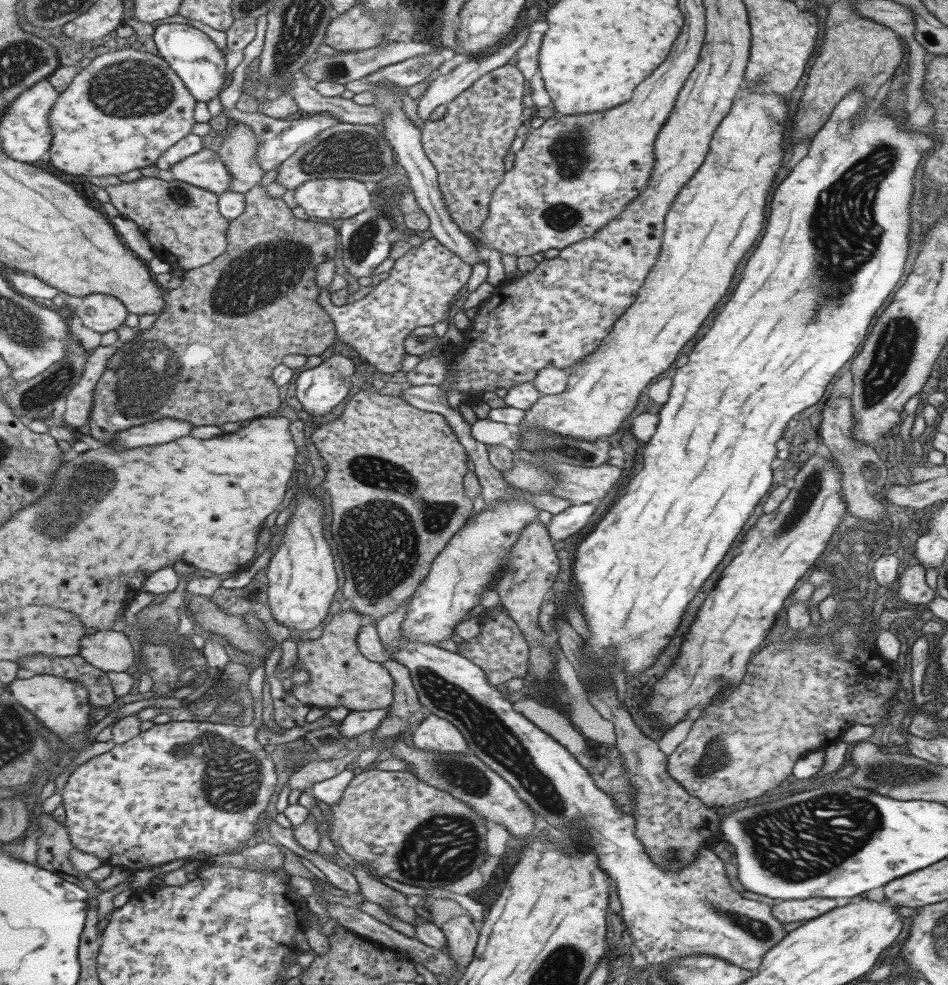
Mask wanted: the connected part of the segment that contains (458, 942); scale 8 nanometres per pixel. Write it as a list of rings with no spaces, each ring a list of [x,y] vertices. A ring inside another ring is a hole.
[[[454,916],[440,926],[445,937],[444,952],[458,968],[466,967],[473,958],[474,948],[478,937],[475,922],[465,916]]]

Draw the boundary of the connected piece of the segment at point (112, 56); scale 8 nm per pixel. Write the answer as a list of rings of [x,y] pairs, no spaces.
[[[121,44],[121,47],[116,51],[97,55],[87,66],[79,69],[79,72],[69,83],[68,88],[63,93],[59,93],[59,98],[54,103],[54,108],[51,109],[50,114],[50,135],[52,137],[50,146],[51,158],[48,159],[48,162],[50,162],[51,166],[67,174],[86,175],[88,179],[98,176],[116,176],[117,174],[129,172],[129,170],[135,170],[135,168],[140,169],[144,166],[153,165],[155,160],[169,146],[173,146],[175,142],[179,142],[180,138],[189,134],[195,124],[193,110],[196,102],[193,100],[193,96],[185,89],[179,77],[171,70],[171,67],[157,54],[149,54],[142,50],[137,51],[124,44]]]

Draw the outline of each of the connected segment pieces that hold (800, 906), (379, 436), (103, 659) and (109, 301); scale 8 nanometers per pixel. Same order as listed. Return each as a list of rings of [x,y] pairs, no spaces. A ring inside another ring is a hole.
[[[819,897],[776,901],[776,905],[771,907],[771,912],[780,923],[799,922],[799,920],[817,918],[834,909],[838,903],[836,899]]]
[[[359,389],[351,392],[351,398],[347,400],[344,407],[343,412],[337,419],[315,429],[311,433],[310,438],[315,448],[319,451],[319,456],[325,460],[327,466],[325,478],[321,482],[321,488],[329,496],[331,506],[330,532],[336,544],[339,560],[343,564],[343,574],[345,574],[343,586],[341,586],[341,594],[345,598],[343,607],[357,611],[362,617],[364,615],[371,616],[369,624],[374,625],[377,624],[377,620],[381,620],[384,614],[397,608],[403,600],[407,600],[413,595],[417,586],[429,573],[429,566],[433,563],[437,554],[443,550],[449,539],[464,526],[467,518],[469,518],[472,512],[472,502],[463,495],[462,483],[463,475],[467,472],[468,456],[441,414],[413,408],[400,397],[381,395],[377,391],[370,392]]]
[[[96,631],[79,640],[78,654],[103,672],[131,671],[137,663],[137,651],[126,632]]]
[[[88,294],[81,297],[81,304],[74,312],[85,328],[99,334],[115,330],[123,323],[127,314],[123,303],[108,294]]]

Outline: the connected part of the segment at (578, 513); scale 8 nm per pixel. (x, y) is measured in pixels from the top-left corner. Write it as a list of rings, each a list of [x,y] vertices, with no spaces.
[[[598,501],[585,504],[574,503],[565,507],[561,512],[551,515],[546,525],[548,537],[556,541],[575,534],[579,528],[583,528],[589,522],[597,503]]]

